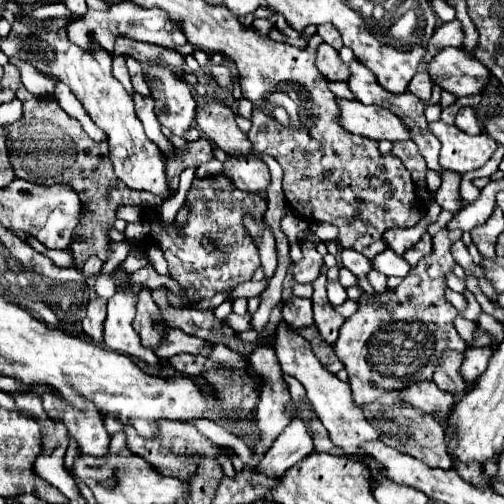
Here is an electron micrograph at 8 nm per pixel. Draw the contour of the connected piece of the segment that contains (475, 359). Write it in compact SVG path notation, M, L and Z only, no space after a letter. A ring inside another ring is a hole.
M483 346L483 348L469 348L465 352L465 362L461 366L463 378L467 384L473 384L475 378L479 378L479 374L483 374L483 370L487 368L487 362L493 354L491 346Z

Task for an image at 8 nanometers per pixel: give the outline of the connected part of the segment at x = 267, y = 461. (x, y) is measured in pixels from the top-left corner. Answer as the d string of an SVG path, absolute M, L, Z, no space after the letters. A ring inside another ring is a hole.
M293 418L291 424L283 430L283 434L275 440L271 450L265 454L261 468L263 474L275 478L281 476L285 470L295 466L301 458L313 452L313 438L301 418Z

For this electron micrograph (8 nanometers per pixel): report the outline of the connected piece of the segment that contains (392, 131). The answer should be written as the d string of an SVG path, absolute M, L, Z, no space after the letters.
M335 100L339 106L339 114L335 120L351 134L359 134L371 140L407 140L409 132L403 122L391 112L381 106L365 106L357 100Z

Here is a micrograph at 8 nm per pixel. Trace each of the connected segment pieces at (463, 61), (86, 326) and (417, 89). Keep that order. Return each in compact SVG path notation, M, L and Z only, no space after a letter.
M463 48L441 50L427 70L437 86L457 96L483 94L491 82L489 70Z
M93 298L87 304L87 316L83 320L83 332L95 342L103 344L103 322L107 312L107 298Z
M419 70L415 76L413 76L413 80L409 82L409 88L407 88L407 92L411 92L411 94L415 94L417 98L421 98L421 100L429 100L431 98L431 80L429 80L429 74L425 72L425 70Z

